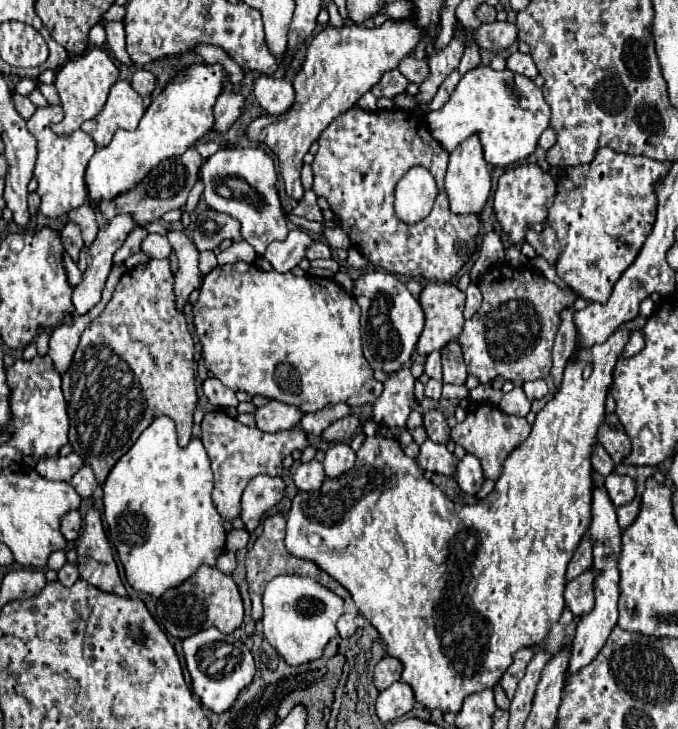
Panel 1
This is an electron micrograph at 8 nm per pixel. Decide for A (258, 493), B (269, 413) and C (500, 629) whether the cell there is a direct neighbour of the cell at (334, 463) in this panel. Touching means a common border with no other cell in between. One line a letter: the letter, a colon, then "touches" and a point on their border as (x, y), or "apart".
A: apart
B: apart
C: touches (346, 471)

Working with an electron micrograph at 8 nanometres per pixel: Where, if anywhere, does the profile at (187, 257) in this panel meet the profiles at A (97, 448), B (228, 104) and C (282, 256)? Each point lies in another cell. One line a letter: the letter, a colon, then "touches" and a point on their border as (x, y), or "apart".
A: touches (174, 291)
B: apart
C: apart

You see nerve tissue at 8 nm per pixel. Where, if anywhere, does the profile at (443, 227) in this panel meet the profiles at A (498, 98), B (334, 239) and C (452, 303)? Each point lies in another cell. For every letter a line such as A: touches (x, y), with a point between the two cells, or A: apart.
A: touches (433, 136)
B: touches (345, 233)
C: touches (438, 281)

